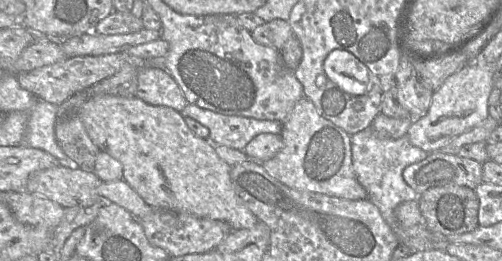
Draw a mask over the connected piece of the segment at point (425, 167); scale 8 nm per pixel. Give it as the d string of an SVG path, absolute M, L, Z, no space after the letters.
M435 151L424 160L407 166L402 176L406 184L418 194L446 184L467 186L474 190L483 182L482 164L455 154Z

